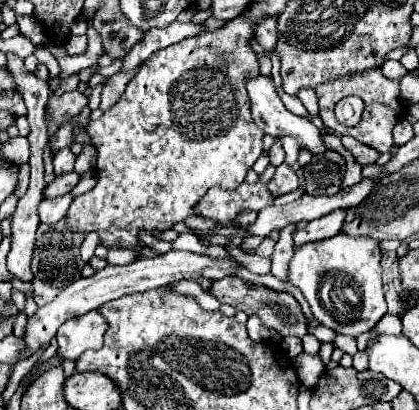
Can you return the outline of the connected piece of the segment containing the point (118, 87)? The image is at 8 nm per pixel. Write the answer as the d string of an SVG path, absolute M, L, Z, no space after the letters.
M131 70L131 72L127 72L127 74L115 74L115 76L111 76L107 82L105 82L105 86L103 86L103 92L101 92L101 104L99 104L99 108L105 112L105 110L109 110L119 98L121 98L121 92L125 90L125 86L127 86L127 82L129 82L129 78L135 74L135 70Z

